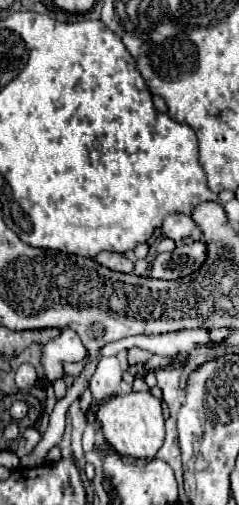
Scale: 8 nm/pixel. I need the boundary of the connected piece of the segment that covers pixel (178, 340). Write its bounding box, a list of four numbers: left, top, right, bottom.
[101,329,211,357]

